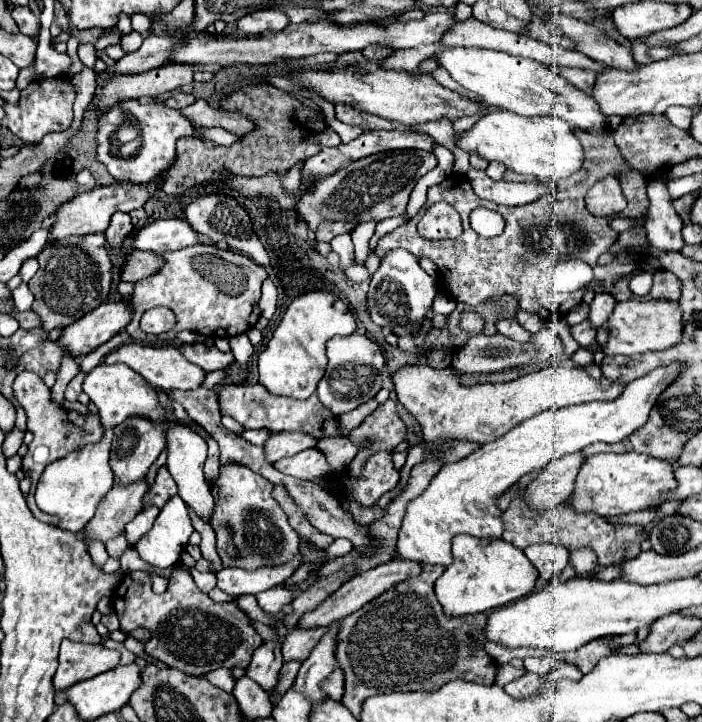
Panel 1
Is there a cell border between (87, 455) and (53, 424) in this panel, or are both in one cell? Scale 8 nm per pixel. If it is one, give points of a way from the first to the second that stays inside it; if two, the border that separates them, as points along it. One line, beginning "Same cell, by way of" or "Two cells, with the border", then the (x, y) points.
Two cells, with the border (38, 484), (48, 464), (67, 456), (70, 452), (74, 452), (74, 450), (79, 450), (86, 444), (99, 442), (105, 430)

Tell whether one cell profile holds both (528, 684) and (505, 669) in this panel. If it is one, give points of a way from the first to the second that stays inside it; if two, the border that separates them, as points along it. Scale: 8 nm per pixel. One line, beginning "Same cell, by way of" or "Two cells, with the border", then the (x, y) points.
Two cells, with the border (503, 687), (506, 686), (506, 684), (509, 684), (510, 682), (513, 682), (514, 680), (521, 678), (525, 674)

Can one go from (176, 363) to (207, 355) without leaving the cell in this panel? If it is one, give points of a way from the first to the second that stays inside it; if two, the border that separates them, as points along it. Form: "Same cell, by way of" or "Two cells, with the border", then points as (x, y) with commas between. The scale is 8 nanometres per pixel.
Two cells, with the border (179, 347), (179, 351), (190, 362), (197, 364), (207, 373)

